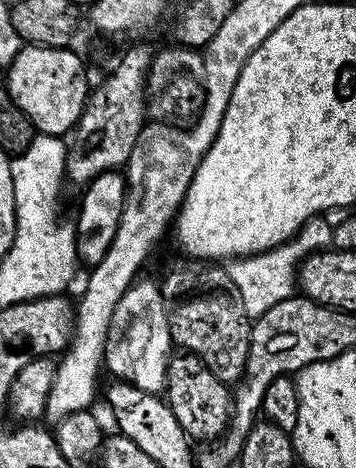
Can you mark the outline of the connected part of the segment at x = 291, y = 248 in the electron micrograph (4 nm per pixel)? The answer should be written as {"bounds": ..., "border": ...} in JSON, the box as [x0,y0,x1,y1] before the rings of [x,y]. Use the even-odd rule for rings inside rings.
{"bounds":[225,215,334,321],"border":[[[325,215],[313,216],[303,224],[300,231],[295,232],[289,240],[283,244],[277,244],[266,252],[258,252],[254,256],[234,258],[225,265],[225,270],[236,282],[240,290],[240,299],[244,301],[244,310],[250,316],[251,321],[256,321],[272,306],[284,302],[288,297],[295,295],[298,270],[302,267],[302,261],[307,260],[314,252],[329,249],[334,242],[334,230],[331,221],[326,221]]]}

